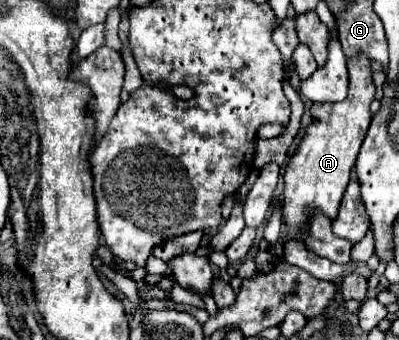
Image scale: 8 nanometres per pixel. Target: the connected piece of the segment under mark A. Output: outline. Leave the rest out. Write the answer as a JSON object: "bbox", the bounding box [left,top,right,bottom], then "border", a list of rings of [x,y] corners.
{"bbox":[283,56,375,240],"border":[[[357,56],[349,60],[349,98],[341,104],[313,104],[313,122],[307,128],[299,150],[285,168],[285,190],[283,190],[283,224],[287,226],[287,240],[301,240],[313,210],[323,212],[329,220],[335,220],[343,192],[349,184],[351,168],[355,166],[359,148],[365,140],[371,122],[371,102],[375,98],[375,86],[369,70],[371,60]]]}

